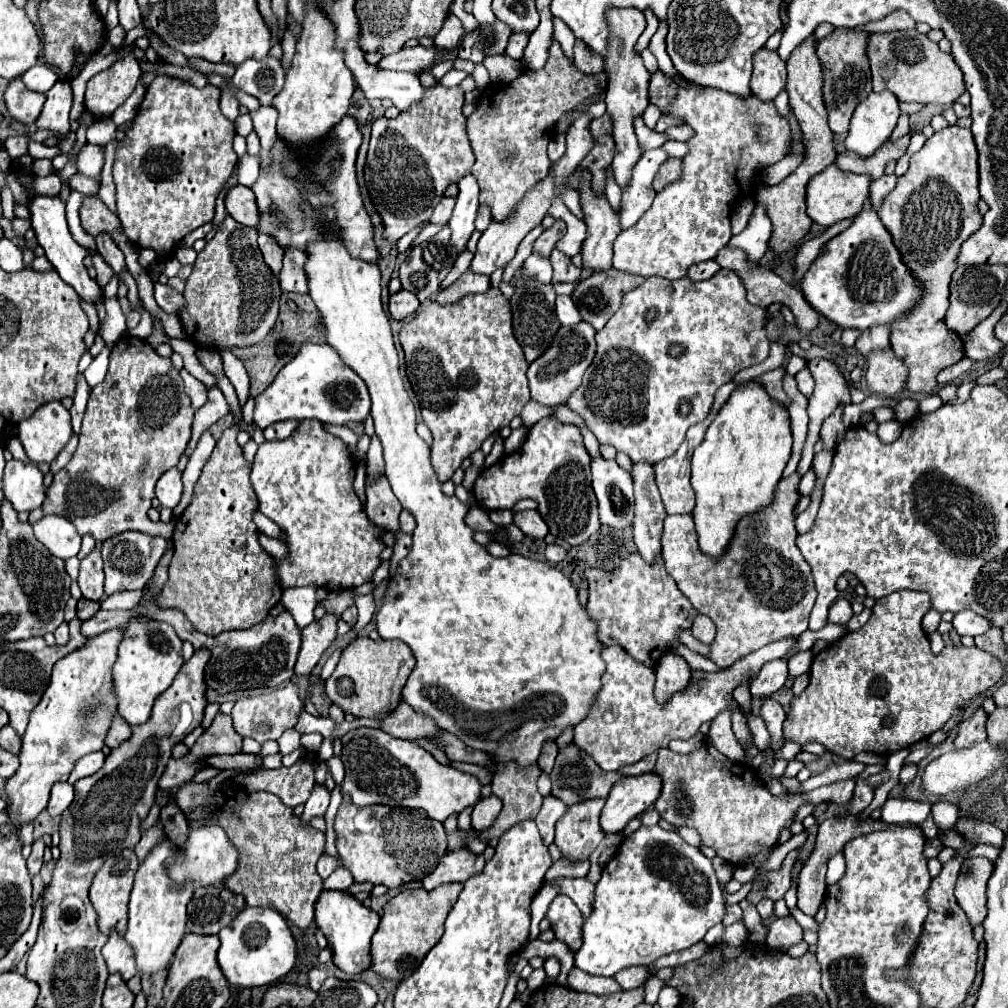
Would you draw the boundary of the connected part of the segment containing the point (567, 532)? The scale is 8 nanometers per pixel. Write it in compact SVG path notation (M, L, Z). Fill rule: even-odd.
M543 418L539 420L531 430L521 446L519 454L503 456L497 464L485 468L479 474L472 488L475 500L485 510L511 510L515 502L521 498L535 498L539 502L539 510L543 520L547 522L553 536L565 540L571 546L583 544L591 534L599 530L599 518L597 518L597 500L591 490L591 456L583 446L583 434L581 428L575 424L563 424L555 418Z

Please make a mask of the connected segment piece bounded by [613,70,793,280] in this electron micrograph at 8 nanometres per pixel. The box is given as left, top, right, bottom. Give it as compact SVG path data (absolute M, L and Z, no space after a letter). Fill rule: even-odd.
M661 70L651 72L649 104L657 106L663 116L683 120L687 126L693 128L695 134L685 142L689 146L689 152L683 156L681 178L657 192L651 208L639 218L639 222L617 236L613 248L613 266L627 274L645 278L659 274L663 278L675 280L685 276L691 264L715 258L715 254L731 240L729 222L733 212L733 194L747 196L749 192L753 192L753 178L757 178L757 174L761 176L767 166L785 158L787 148L793 144L793 134L789 120L777 112L773 102L763 102L753 94L749 94L747 98L739 98L737 94L699 86L697 82L685 82L685 86L679 86L675 78L665 76Z

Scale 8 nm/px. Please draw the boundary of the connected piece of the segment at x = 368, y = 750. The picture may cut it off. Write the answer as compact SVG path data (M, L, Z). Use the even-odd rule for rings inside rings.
M355 728L343 738L341 760L345 764L345 780L341 792L349 794L357 806L387 804L403 808L421 808L431 818L443 822L449 814L475 806L481 798L481 784L475 776L465 774L453 766L439 764L431 752L411 740L389 736L377 728Z

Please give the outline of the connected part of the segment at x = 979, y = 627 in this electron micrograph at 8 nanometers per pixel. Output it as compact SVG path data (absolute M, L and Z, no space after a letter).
M963 610L957 612L953 618L953 628L961 634L961 636L979 636L985 634L991 628L991 622L987 622L987 618L971 612L971 610Z

